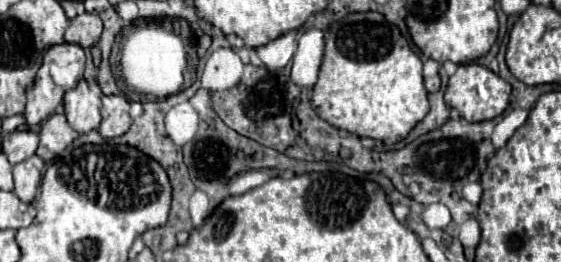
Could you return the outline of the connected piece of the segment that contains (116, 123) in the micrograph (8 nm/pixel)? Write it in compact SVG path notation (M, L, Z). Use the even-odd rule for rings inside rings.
M102 96L102 124L98 132L104 138L122 136L132 120L128 116L128 100L124 96Z

